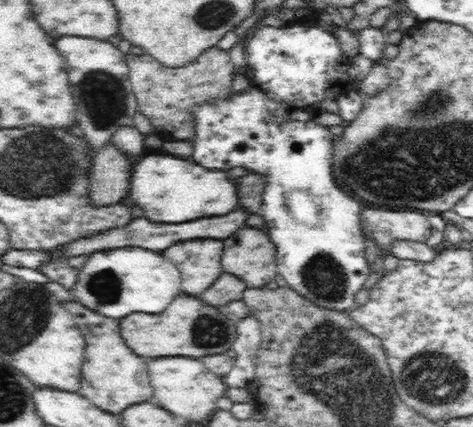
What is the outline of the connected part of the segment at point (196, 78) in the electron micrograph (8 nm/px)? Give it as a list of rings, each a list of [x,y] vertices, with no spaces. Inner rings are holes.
[[[214,46],[210,50],[204,50],[194,60],[176,68],[164,66],[150,56],[132,56],[132,54],[126,54],[126,66],[139,112],[152,124],[152,134],[157,137],[171,136],[175,140],[178,132],[180,132],[181,125],[184,122],[190,122],[190,108],[195,103],[224,98],[224,95],[231,90],[231,81],[235,72],[228,51],[218,48],[218,46]]]

